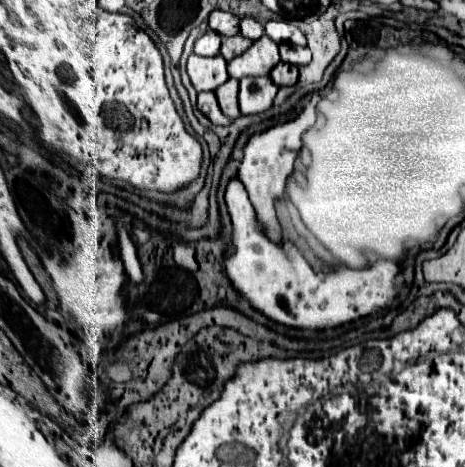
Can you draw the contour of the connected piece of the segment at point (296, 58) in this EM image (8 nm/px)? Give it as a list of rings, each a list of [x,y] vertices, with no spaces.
[[[281,43],[279,45],[281,51],[281,61],[283,63],[291,63],[291,65],[307,65],[311,61],[311,51],[309,47],[297,47],[291,43]]]

